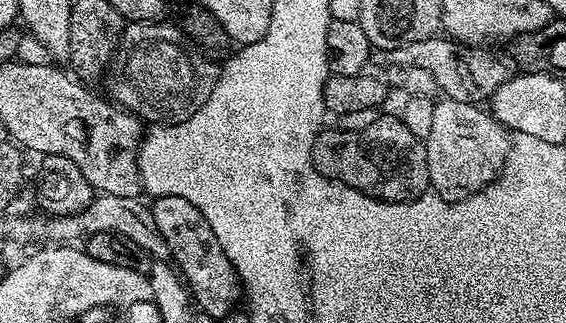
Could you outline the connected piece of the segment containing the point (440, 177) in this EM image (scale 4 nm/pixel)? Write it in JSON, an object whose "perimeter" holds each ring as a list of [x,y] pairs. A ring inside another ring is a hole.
{"perimeter":[[[439,100],[433,110],[432,131],[424,140],[430,189],[446,201],[463,201],[476,195],[500,175],[511,140],[511,134],[485,108]]]}

